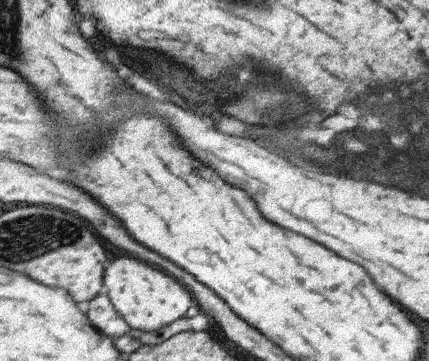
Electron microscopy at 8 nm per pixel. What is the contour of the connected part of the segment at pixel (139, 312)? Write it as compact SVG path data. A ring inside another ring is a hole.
M115 258L103 269L103 294L107 296L117 314L131 329L151 331L172 323L185 315L194 301L191 292L173 276L163 270L155 270L148 262Z

